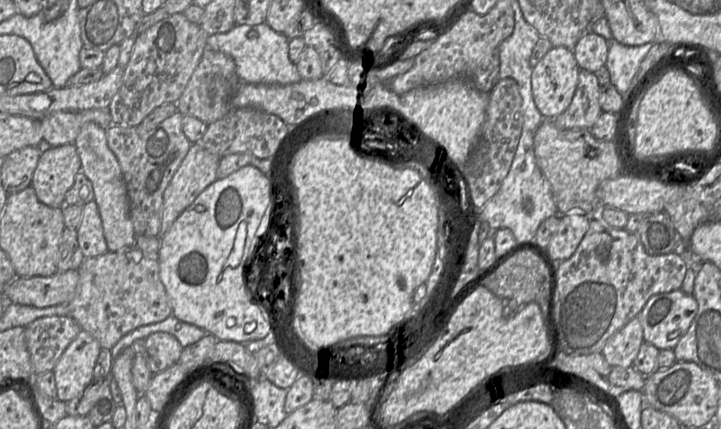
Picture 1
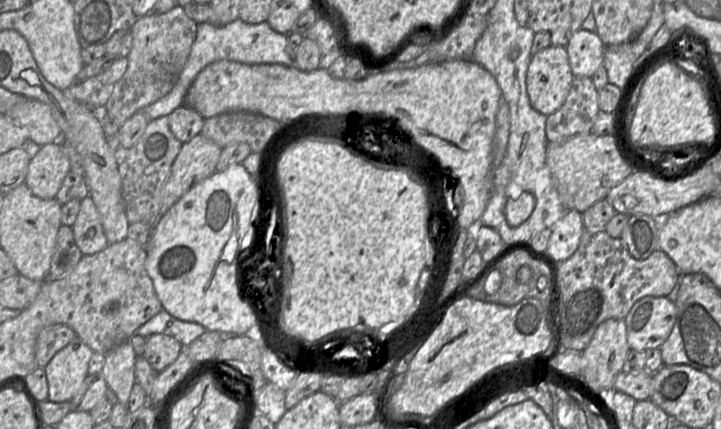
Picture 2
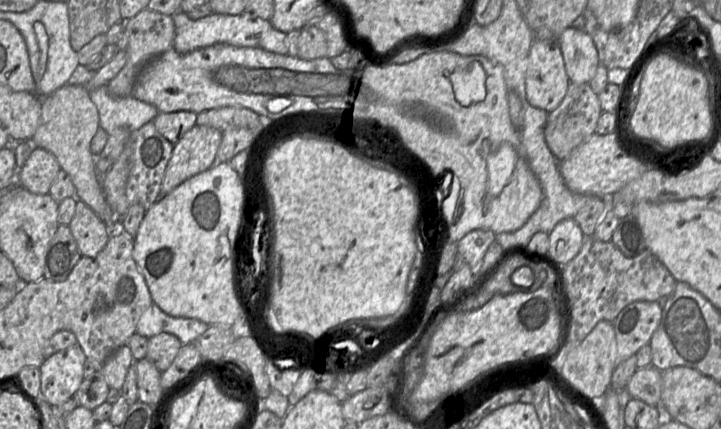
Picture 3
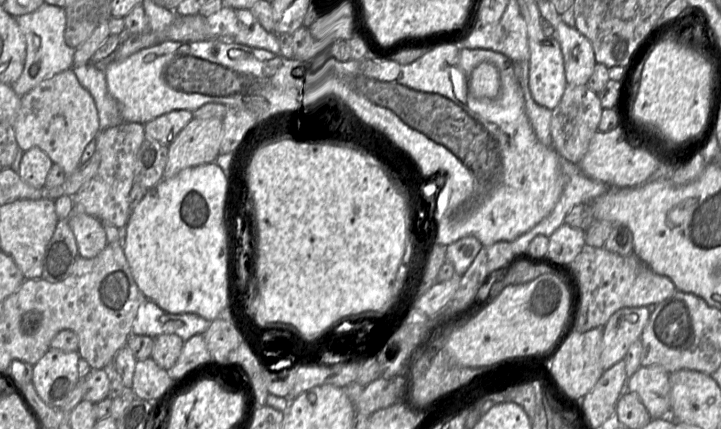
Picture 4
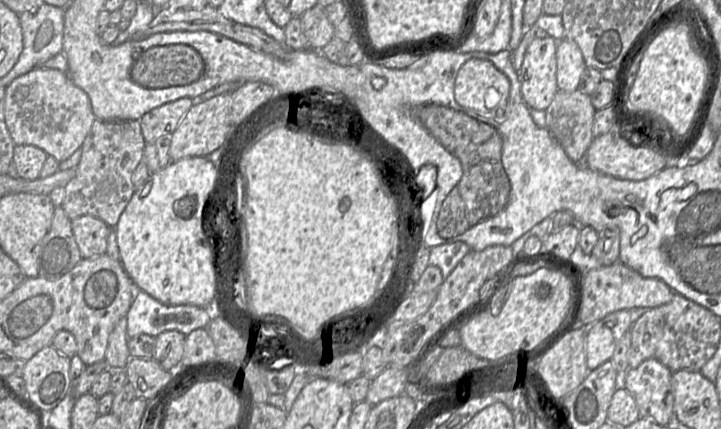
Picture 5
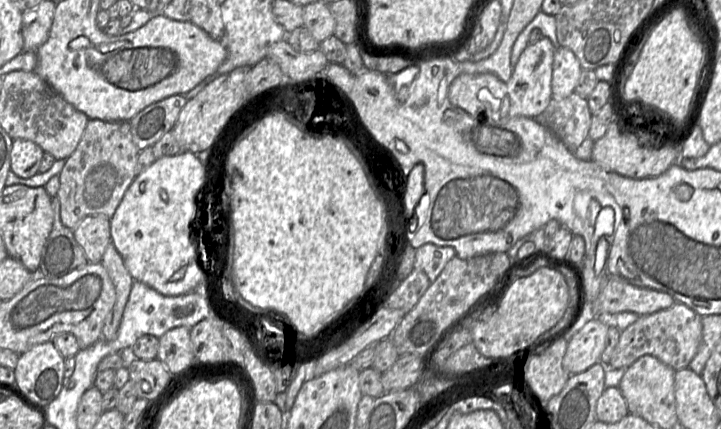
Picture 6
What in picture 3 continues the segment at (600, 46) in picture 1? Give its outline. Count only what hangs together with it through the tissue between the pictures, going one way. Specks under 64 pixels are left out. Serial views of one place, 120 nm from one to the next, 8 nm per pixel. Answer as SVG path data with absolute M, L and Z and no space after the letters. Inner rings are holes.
M570 26L557 41L570 83L589 83L600 65L592 37L584 29Z

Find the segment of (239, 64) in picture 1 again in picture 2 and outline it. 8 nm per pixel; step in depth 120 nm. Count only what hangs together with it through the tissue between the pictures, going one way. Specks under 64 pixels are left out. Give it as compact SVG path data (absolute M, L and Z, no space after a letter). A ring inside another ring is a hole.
M238 18L223 26L217 26L211 22L198 24L190 54L172 90L143 110L150 119L168 116L185 103L188 89L200 71L207 65L218 60L230 60L244 64L280 64L294 66L294 60L288 54L287 35L274 31L267 21L259 24L249 24Z

